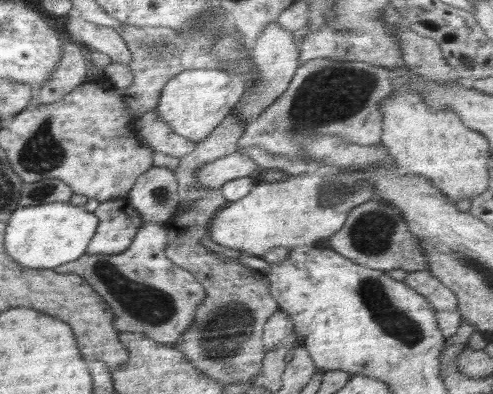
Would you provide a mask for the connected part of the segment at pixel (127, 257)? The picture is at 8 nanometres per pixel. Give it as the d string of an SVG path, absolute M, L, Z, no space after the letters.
M145 223L137 230L131 246L118 255L83 254L75 261L57 266L54 270L60 274L80 275L113 310L113 326L120 332L145 334L158 344L173 346L181 338L181 334L191 326L195 318L197 306L205 298L204 287L191 272L174 264L164 255L167 242L167 227L159 223Z

